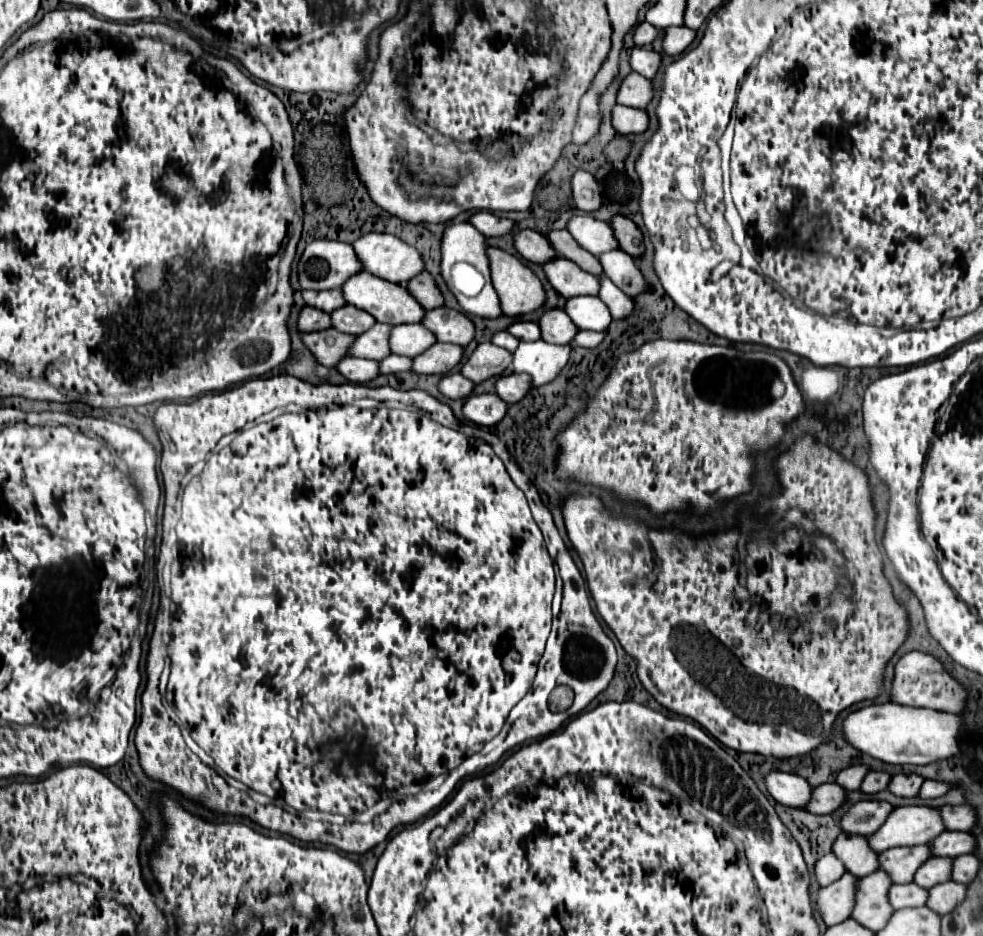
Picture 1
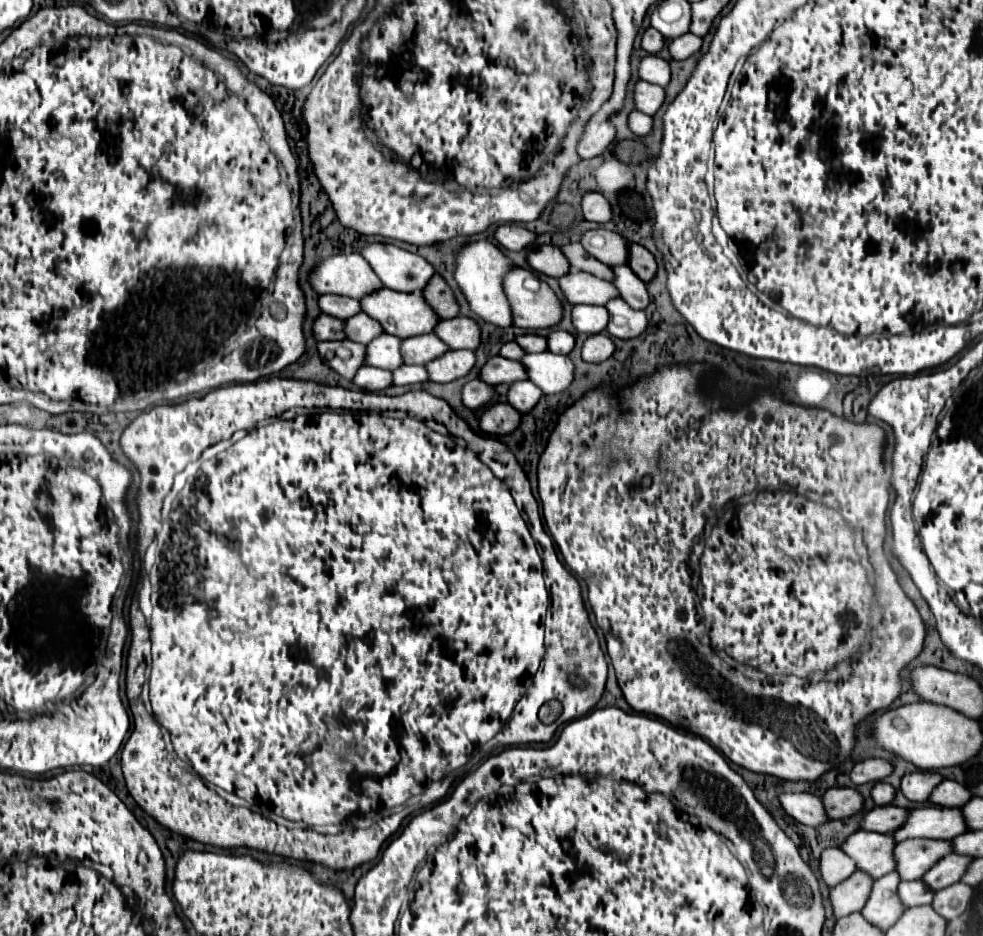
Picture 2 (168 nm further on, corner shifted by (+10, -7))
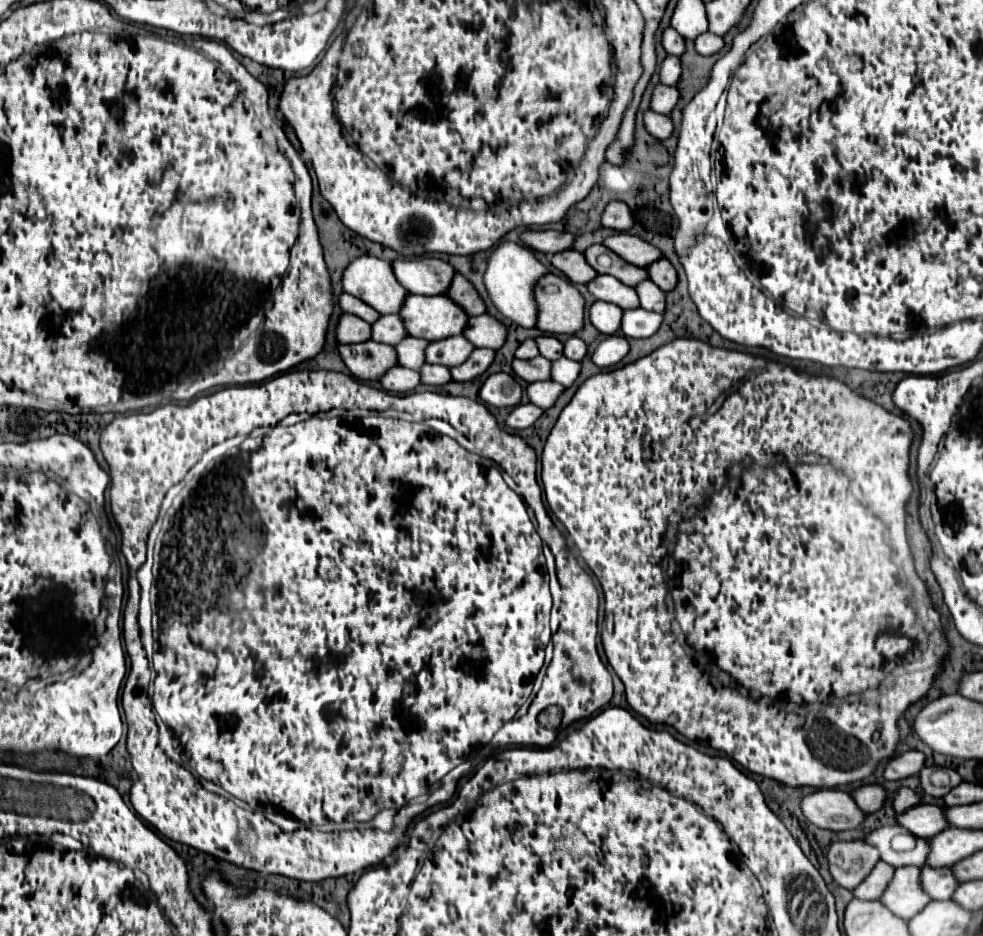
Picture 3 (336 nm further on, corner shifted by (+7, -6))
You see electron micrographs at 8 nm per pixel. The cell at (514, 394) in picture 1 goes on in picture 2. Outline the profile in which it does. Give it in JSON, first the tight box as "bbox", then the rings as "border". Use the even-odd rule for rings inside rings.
{"bbox":[506,380,542,414],"border":[[[530,380],[514,382],[514,384],[510,384],[510,388],[506,392],[508,404],[522,414],[530,412],[536,406],[536,402],[540,400],[540,396],[542,396],[542,392]]]}

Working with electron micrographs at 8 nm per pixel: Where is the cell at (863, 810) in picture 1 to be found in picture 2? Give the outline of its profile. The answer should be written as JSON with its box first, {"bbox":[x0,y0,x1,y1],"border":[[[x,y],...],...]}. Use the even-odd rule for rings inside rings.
{"bbox":[860,804,908,834],"border":[[[892,804],[876,806],[864,814],[864,818],[860,822],[860,830],[888,834],[888,832],[894,832],[896,828],[900,828],[900,824],[904,822],[904,816],[908,816],[908,810],[904,810],[904,808],[898,808]]]}

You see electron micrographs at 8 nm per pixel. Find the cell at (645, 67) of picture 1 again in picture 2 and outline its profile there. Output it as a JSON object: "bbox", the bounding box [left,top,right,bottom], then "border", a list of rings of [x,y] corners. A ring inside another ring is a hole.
{"bbox":[638,54,670,86],"border":[[[648,54],[646,58],[640,60],[638,66],[638,76],[650,84],[658,84],[658,86],[666,86],[670,80],[670,66],[666,60],[662,60],[660,56]]]}

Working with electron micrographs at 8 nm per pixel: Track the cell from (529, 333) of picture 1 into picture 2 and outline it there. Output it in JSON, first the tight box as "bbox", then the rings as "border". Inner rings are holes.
{"bbox":[516,334,546,352],"border":[[[522,334],[516,338],[516,344],[522,346],[524,352],[544,352],[546,350],[546,340],[544,336],[538,336],[538,334]]]}

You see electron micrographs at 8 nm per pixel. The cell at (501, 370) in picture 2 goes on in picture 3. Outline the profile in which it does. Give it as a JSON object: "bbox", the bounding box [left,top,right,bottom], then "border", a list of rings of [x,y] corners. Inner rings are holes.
{"bbox":[513,357,551,383],"border":[[[535,357],[535,359],[529,359],[529,361],[521,361],[521,359],[515,359],[513,361],[513,371],[525,379],[527,383],[533,383],[533,381],[549,381],[551,379],[551,361],[547,361],[545,357]]]}

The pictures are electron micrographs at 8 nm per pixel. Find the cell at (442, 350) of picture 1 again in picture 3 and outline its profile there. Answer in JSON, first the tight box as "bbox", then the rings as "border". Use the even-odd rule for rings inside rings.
{"bbox":[451,349,495,381],"border":[[[475,349],[471,357],[457,367],[451,367],[453,381],[471,381],[487,371],[487,367],[493,363],[495,351],[493,349]]]}

